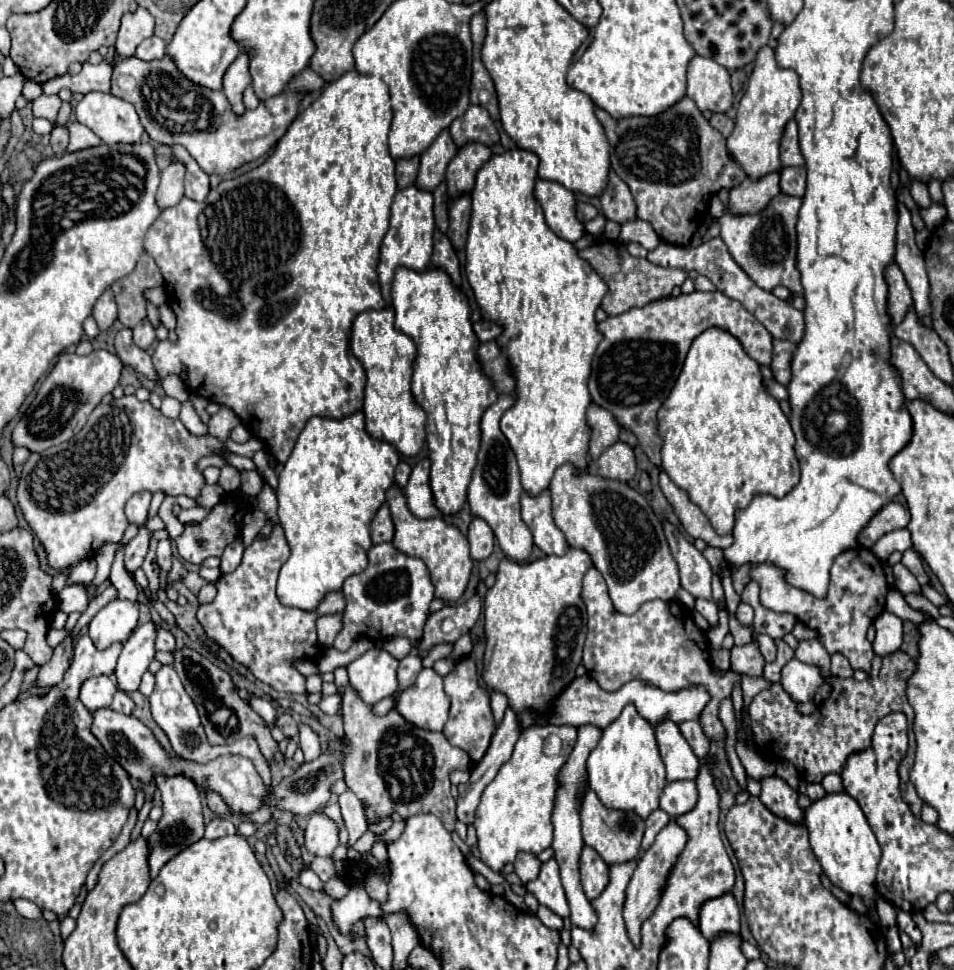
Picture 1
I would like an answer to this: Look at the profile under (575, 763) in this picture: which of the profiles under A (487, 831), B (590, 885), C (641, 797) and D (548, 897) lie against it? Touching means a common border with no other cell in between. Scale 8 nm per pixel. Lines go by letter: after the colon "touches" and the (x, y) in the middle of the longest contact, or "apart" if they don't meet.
A: touches (557, 786)
B: touches (579, 875)
C: touches (587, 758)
D: touches (562, 886)

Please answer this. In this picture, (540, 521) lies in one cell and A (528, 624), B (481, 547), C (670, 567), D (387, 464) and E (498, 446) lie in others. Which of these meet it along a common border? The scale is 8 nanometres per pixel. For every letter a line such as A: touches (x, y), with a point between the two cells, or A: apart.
A: touches (557, 555)
B: apart
C: touches (554, 521)
D: apart
E: touches (523, 520)

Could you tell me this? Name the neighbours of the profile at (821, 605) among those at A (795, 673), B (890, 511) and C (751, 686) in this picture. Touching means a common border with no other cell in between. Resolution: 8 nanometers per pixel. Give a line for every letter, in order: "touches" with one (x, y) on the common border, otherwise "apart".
A: apart
B: touches (864, 547)
C: apart

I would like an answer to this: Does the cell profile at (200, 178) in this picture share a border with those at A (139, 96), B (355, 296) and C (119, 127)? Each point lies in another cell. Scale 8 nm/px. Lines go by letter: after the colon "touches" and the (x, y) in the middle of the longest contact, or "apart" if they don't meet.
A: touches (197, 163)
B: touches (197, 200)
C: apart

